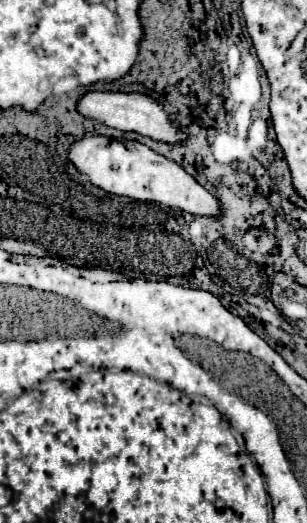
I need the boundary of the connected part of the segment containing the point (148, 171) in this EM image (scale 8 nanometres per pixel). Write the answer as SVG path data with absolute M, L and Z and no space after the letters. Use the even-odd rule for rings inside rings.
M90 136L72 144L68 154L70 162L86 176L90 176L94 186L118 196L128 196L134 200L158 202L170 208L178 208L196 216L218 216L220 204L218 200L206 192L186 170L182 170L176 162L156 154L148 146L140 142L132 142L126 138L108 138L108 136Z

